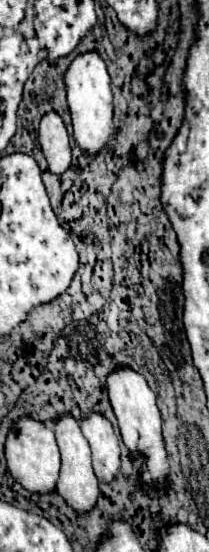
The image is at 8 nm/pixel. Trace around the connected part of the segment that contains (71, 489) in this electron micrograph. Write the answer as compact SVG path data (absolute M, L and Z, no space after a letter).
M64 413L54 421L54 433L62 455L62 469L60 469L60 479L56 483L56 491L66 499L66 503L72 509L90 511L98 499L98 479L94 475L92 461L90 461L90 445L84 439L78 421L70 413Z

